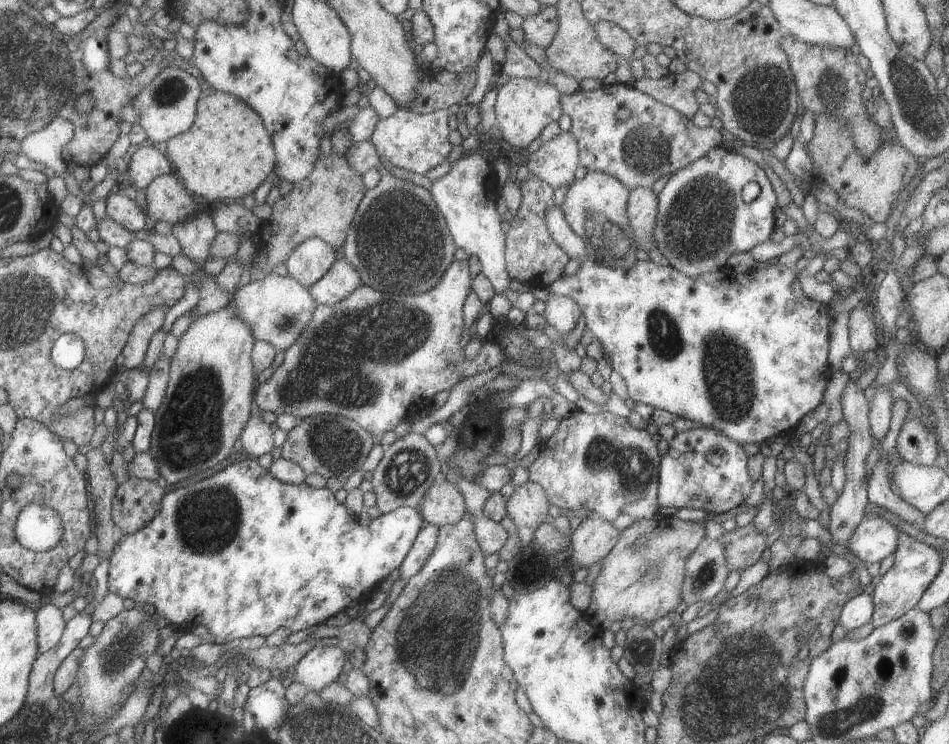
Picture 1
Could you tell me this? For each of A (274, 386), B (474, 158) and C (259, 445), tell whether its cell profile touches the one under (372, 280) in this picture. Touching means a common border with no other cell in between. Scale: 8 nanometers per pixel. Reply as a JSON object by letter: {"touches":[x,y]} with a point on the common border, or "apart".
{"A":{"touches":[406,294]},"B":{"touches":[442,217]},"C":"apart"}

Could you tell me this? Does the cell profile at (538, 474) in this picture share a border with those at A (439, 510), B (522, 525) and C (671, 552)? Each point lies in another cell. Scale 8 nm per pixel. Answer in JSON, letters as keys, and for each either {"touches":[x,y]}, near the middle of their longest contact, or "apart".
{"A":"apart","B":{"touches":[542,489]},"C":{"touches":[645,518]}}

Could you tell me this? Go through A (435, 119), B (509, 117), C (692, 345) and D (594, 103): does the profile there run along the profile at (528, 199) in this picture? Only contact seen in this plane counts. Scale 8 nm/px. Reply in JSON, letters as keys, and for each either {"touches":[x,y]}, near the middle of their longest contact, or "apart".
{"A":"apart","B":"apart","C":{"touches":[549,233]},"D":"apart"}

